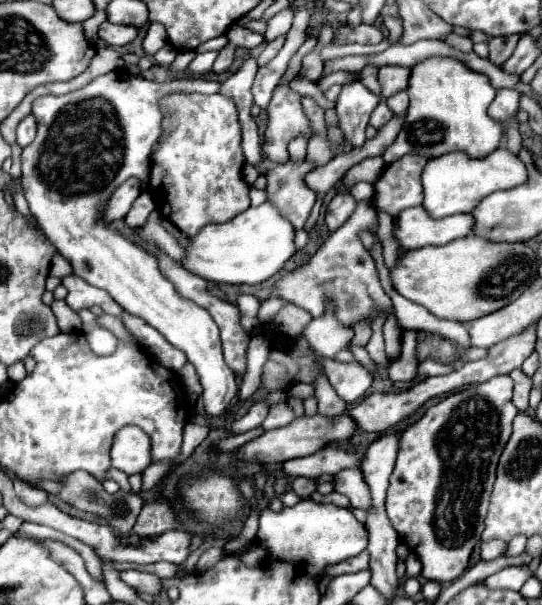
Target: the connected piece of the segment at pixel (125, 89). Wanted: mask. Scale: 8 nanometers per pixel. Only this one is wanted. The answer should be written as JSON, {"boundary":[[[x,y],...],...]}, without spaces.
{"boundary":[[[118,68],[104,76],[98,76],[90,84],[80,90],[62,94],[62,96],[40,96],[32,104],[32,114],[38,120],[38,136],[32,144],[22,150],[22,190],[28,200],[30,212],[34,214],[40,230],[48,236],[48,240],[56,246],[56,250],[70,260],[74,274],[84,278],[88,284],[106,290],[126,312],[140,316],[152,328],[156,328],[174,348],[182,350],[186,358],[196,366],[202,384],[202,400],[208,416],[221,416],[229,403],[238,394],[238,386],[234,380],[234,372],[226,366],[222,356],[222,344],[218,326],[208,310],[200,308],[192,300],[178,294],[176,286],[160,272],[156,256],[148,254],[142,246],[136,246],[120,232],[108,230],[102,222],[104,204],[112,190],[116,190],[122,182],[136,176],[142,182],[148,182],[150,154],[160,138],[160,110],[158,100],[170,92],[200,92],[200,94],[216,94],[220,90],[218,80],[202,80],[202,78],[184,78],[172,82],[152,82],[140,76],[132,76],[128,70]]]}

